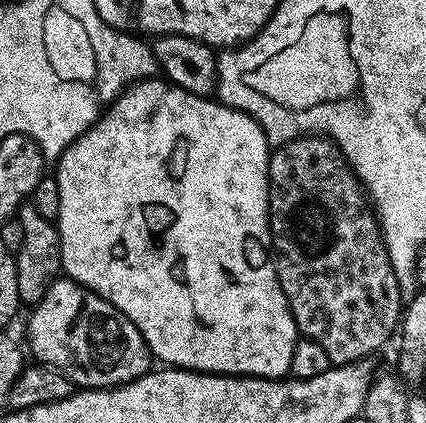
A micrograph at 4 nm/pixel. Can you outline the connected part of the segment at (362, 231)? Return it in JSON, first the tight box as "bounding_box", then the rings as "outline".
{"bounding_box":[269,135,403,365],"outline":[[[301,135],[297,139],[292,139],[291,141],[287,141],[286,143],[280,144],[270,154],[269,156],[269,232],[271,233],[271,237],[273,238],[273,253],[275,256],[275,262],[277,264],[277,280],[279,281],[279,285],[283,289],[283,293],[287,297],[287,305],[291,309],[291,313],[293,314],[293,320],[295,321],[295,325],[297,326],[298,332],[304,338],[310,339],[311,341],[318,342],[319,345],[323,345],[323,349],[327,352],[327,357],[329,358],[330,364],[333,365],[344,365],[346,363],[359,363],[365,360],[368,360],[368,355],[373,355],[377,350],[380,349],[381,346],[384,345],[385,342],[388,341],[389,338],[394,338],[395,332],[398,330],[399,324],[403,318],[403,299],[401,303],[401,298],[403,298],[403,292],[401,286],[397,283],[397,278],[395,277],[395,269],[391,269],[391,257],[387,253],[387,245],[383,241],[383,237],[381,236],[381,225],[377,222],[377,216],[367,198],[367,192],[364,187],[361,186],[361,183],[358,181],[357,176],[354,175],[353,170],[350,169],[349,164],[346,163],[345,158],[341,156],[341,150],[337,148],[336,143],[333,142],[332,139],[324,136],[324,135]]]}

